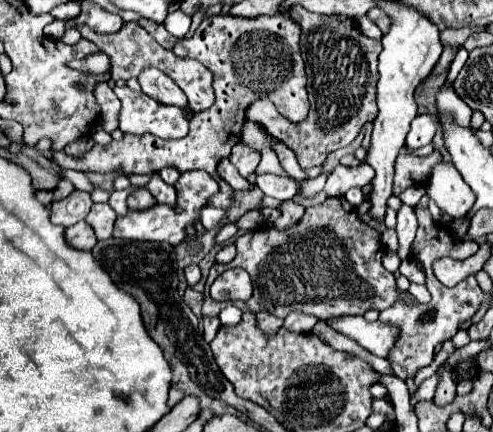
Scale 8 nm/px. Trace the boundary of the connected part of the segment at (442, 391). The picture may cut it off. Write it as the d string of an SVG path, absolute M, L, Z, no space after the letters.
M439 366L439 368L437 368L437 376L439 376L439 382L437 382L437 390L435 390L435 398L433 398L433 402L435 402L437 406L445 406L445 404L453 402L453 398L455 398L453 368Z

